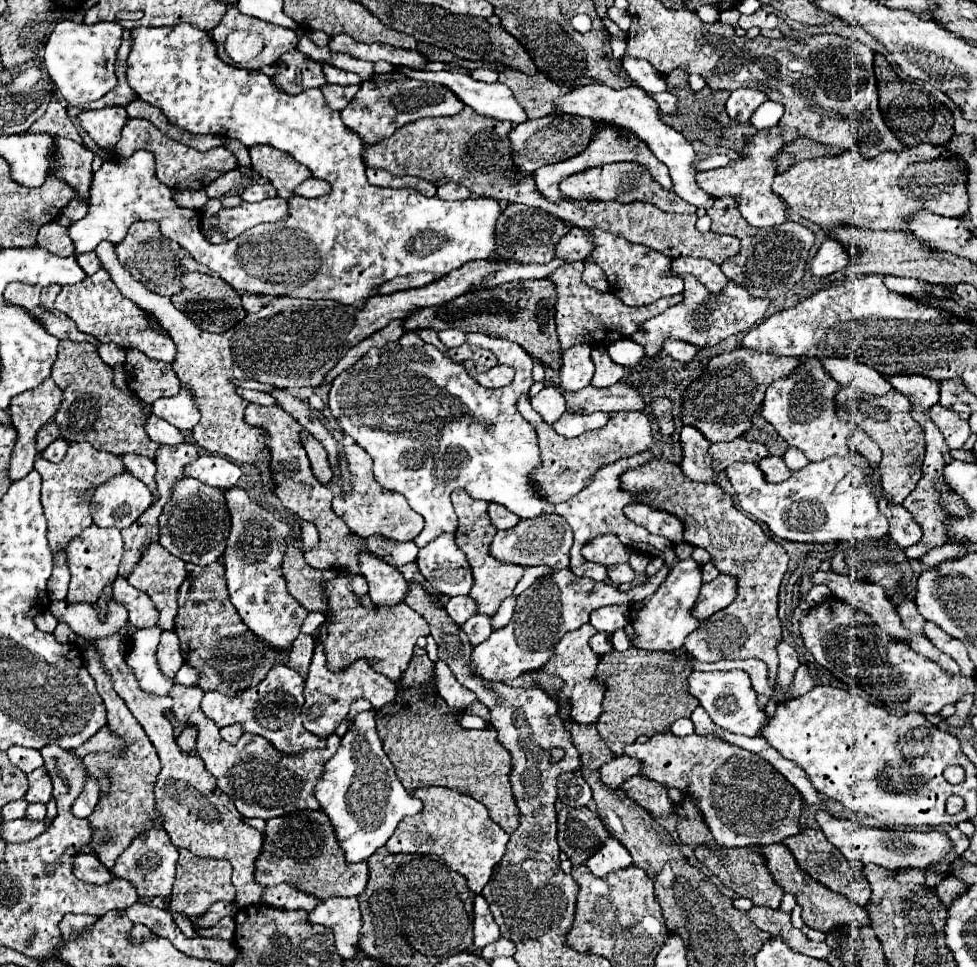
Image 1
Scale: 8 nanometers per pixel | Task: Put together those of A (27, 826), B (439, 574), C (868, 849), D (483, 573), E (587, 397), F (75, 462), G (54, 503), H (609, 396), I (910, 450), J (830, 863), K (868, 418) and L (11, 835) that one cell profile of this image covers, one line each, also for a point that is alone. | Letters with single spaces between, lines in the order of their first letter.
A L
B
C
D
E H
F G
I K
J

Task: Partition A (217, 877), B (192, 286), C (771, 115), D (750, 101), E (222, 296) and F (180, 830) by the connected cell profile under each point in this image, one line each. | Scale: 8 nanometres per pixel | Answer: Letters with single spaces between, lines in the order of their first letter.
A
B E
C
D
F

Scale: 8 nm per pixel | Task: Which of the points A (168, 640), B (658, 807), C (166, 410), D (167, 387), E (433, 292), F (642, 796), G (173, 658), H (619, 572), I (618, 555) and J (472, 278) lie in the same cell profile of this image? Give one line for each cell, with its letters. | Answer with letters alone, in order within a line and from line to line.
A G
B F
C
D
E J
H
I

